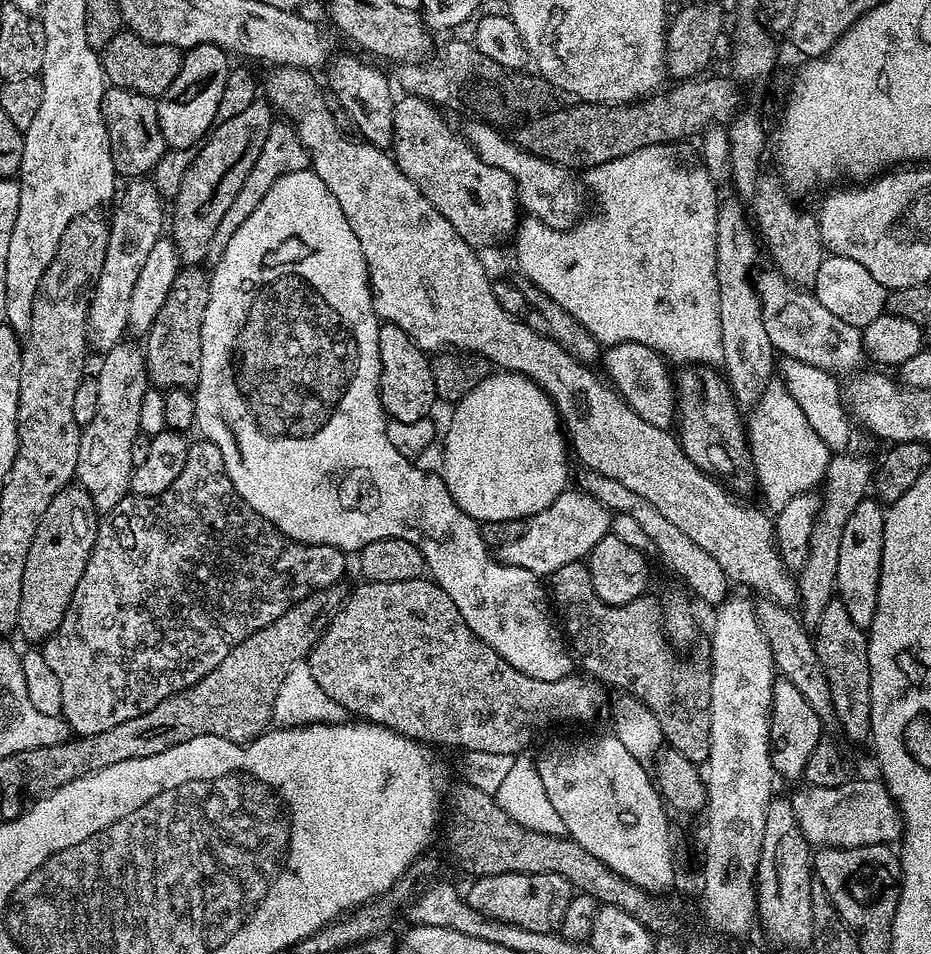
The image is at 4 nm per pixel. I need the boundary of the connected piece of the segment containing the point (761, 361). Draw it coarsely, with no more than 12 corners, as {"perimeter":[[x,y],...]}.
{"perimeter":[[719,205],[722,368],[748,410],[774,376],[756,293],[762,248],[746,212]]}

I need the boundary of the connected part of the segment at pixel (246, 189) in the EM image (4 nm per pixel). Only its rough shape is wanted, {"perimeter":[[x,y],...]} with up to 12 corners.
{"perimeter":[[273,122],[266,146],[230,202],[207,259],[222,258],[234,230],[258,210],[278,178],[309,168],[288,122]]}

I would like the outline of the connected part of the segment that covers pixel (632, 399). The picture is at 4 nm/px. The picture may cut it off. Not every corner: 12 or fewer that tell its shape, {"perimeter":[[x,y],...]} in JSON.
{"perimeter":[[650,346],[605,347],[602,365],[650,426],[671,429],[676,385]]}

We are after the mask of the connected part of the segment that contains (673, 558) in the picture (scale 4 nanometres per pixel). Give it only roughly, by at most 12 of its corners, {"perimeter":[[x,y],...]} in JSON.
{"perimeter":[[614,478],[582,484],[609,512],[634,518],[665,566],[698,599],[728,599],[728,575],[658,506]]}

